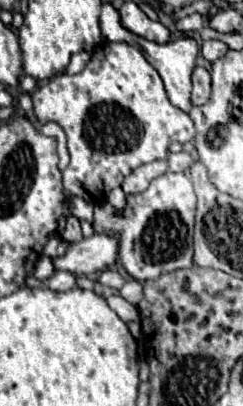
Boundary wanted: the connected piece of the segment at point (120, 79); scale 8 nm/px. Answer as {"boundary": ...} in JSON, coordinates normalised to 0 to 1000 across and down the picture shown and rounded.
{"boundary":[[[420,106],[379,131],[370,155],[321,185],[222,185],[198,195],[189,209],[156,214],[132,234],[140,278],[165,298],[230,298],[272,337],[280,337],[280,372],[288,372],[288,406],[272,411],[263,461],[288,480],[337,485],[362,500],[420,500],[436,480],[502,456],[502,441],[584,401],[617,401],[642,392],[683,392],[691,357],[708,347],[765,352],[798,342],[798,303],[749,268],[716,264],[691,249],[675,204],[650,175],[593,145],[584,126],[519,111],[519,106]]]}

